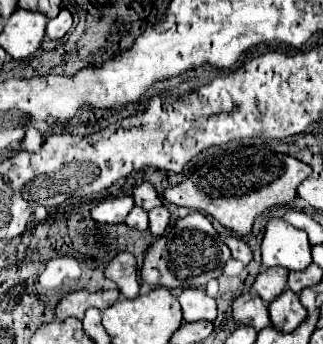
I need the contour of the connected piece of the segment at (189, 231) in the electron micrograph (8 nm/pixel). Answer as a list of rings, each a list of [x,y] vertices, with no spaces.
[[[195,211],[183,219],[177,219],[175,227],[167,229],[145,253],[141,279],[155,287],[205,287],[209,279],[217,279],[223,273],[225,263],[231,259],[227,245],[207,219],[207,215]]]

